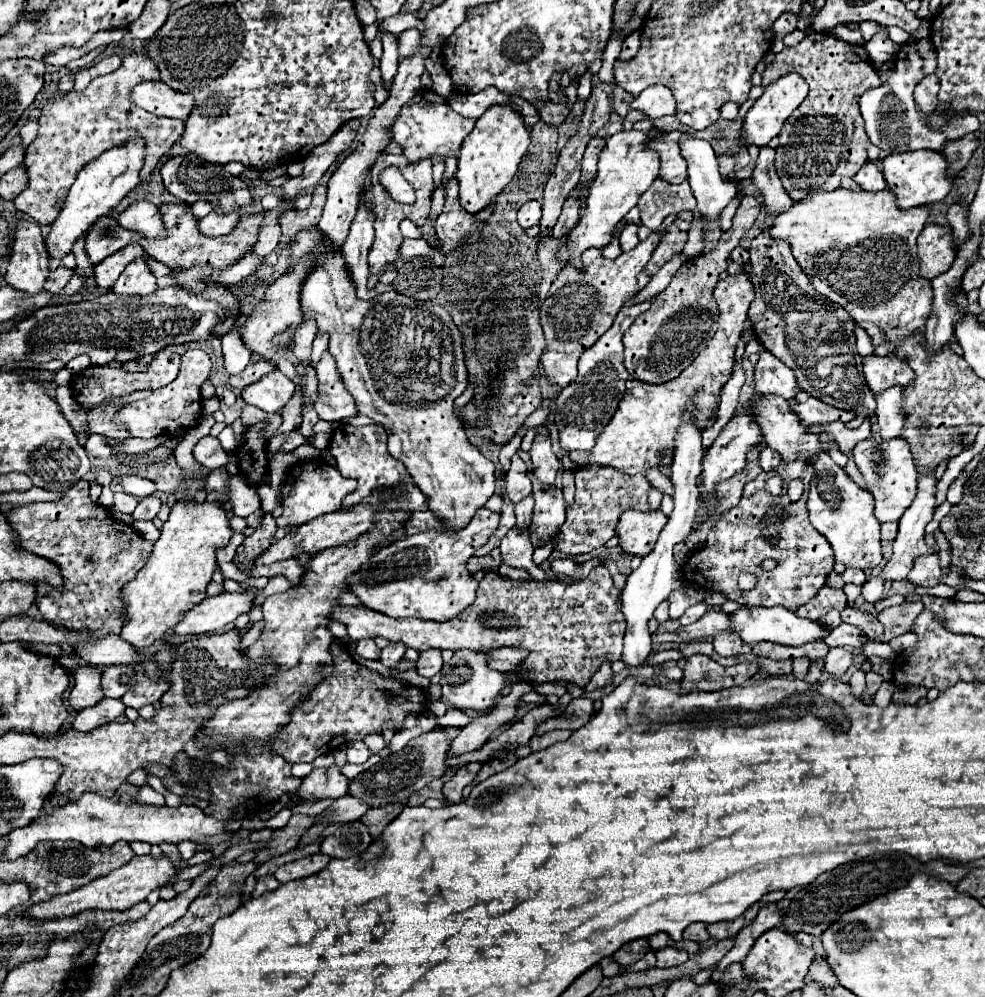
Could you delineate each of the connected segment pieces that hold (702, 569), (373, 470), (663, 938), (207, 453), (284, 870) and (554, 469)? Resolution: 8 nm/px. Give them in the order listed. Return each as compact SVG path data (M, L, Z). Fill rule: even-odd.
M782 462L776 472L762 472L756 480L746 484L740 502L718 518L714 528L708 532L706 544L696 550L682 566L684 580L690 584L698 584L704 590L722 592L728 600L744 606L782 604L784 608L796 612L810 598L814 598L826 584L834 562L832 546L828 546L828 542L820 538L820 532L808 522L806 498L812 476L814 468L810 462ZM770 474L780 474L784 480L784 490L780 496L772 496L764 490L764 482L770 478ZM796 478L804 482L804 494L796 504L792 504L786 488ZM766 558L774 558L778 566L774 570L762 570L760 564ZM740 572L754 572L758 576L758 584L752 592L742 592L738 588L736 580Z
M340 424L330 438L330 454L336 458L336 468L342 476L346 478L354 478L358 482L358 488L354 492L350 492L344 498L342 508L354 506L358 504L364 496L368 496L374 488L378 486L396 486L396 484L404 484L404 482L412 482L408 470L404 468L402 462L398 462L396 458L392 458L386 450L386 440L388 434L382 426L370 424L370 426L352 426L352 424Z
M658 932L658 934L654 934L654 936L650 936L648 938L648 942L650 942L650 950L660 950L660 948L666 948L666 946L670 946L674 940L668 936L668 934L664 934L664 932Z
M211 435L201 438L194 446L192 454L206 468L220 468L228 464L228 452L224 452L218 438Z
M312 854L308 858L296 860L296 862L288 862L284 866L280 866L276 870L276 878L284 884L284 882L292 882L292 880L300 880L300 878L308 878L312 874L318 874L320 870L324 870L324 866L328 866L330 858L326 854Z
M540 426L538 428L536 438L534 438L534 444L530 448L530 458L532 458L532 464L534 464L536 478L544 486L554 484L556 474L562 468L562 464L560 464L558 456L552 450L552 440L550 440L550 434L548 434L546 426Z

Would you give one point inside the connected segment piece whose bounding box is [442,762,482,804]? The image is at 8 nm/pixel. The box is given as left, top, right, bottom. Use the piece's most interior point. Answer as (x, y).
(453, 788)

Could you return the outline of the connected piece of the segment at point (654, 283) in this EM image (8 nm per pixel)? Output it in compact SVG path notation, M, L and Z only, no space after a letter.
M680 254L674 256L670 262L666 262L666 264L652 276L652 280L648 282L648 286L638 292L638 296L634 298L634 302L636 302L636 304L648 302L648 300L652 300L654 296L658 296L662 290L666 290L666 286L670 284L672 274L682 266L682 262L684 262L684 258L682 258Z

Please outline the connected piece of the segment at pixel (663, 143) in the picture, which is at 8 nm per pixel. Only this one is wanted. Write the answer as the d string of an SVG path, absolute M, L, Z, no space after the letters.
M668 132L662 140L648 140L648 146L660 154L660 180L678 184L686 178L686 160L680 158L678 138L682 132Z

